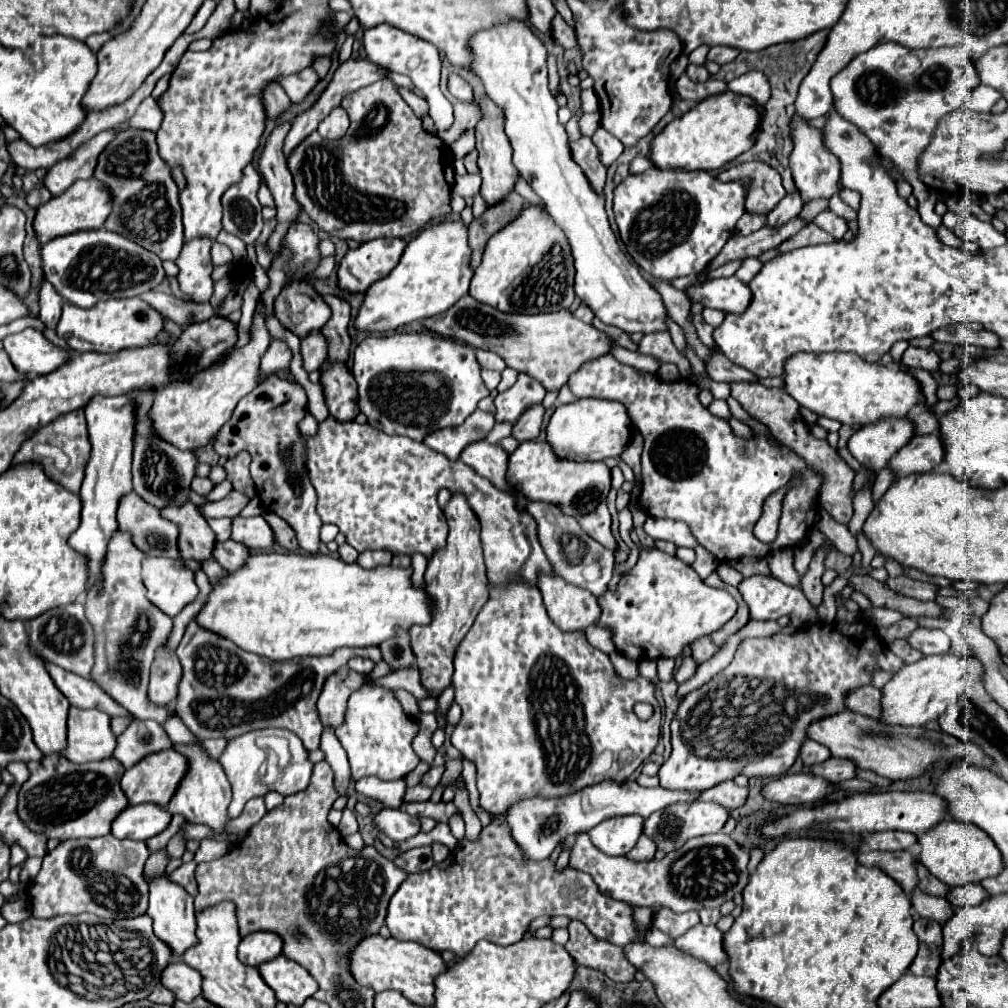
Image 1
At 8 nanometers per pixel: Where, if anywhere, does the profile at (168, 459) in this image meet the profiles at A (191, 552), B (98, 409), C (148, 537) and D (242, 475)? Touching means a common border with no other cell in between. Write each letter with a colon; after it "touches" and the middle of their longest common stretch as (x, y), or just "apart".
A: touches (174, 506)
B: touches (132, 440)
C: touches (145, 501)
D: apart

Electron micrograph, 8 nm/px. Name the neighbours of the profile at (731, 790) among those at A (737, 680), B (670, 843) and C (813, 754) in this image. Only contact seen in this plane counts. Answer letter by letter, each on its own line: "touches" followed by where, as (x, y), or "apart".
A: touches (717, 784)
B: touches (716, 803)
C: apart

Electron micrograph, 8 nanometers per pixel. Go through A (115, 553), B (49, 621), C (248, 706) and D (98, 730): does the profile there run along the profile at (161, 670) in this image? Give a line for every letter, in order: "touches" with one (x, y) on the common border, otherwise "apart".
A: touches (149, 681)
B: apart
C: touches (180, 676)
D: apart

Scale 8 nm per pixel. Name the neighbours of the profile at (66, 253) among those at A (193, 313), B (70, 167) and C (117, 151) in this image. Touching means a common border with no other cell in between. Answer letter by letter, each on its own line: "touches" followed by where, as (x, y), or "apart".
A: touches (147, 291)
B: apart
C: touches (134, 241)

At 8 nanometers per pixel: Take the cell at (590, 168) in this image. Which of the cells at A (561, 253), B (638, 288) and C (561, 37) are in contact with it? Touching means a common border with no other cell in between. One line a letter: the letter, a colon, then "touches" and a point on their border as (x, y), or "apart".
A: apart
B: touches (582, 170)
C: apart

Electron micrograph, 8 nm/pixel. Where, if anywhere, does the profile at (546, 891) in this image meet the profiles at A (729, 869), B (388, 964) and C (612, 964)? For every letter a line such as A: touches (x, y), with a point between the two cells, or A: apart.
A: touches (597, 886)
B: touches (417, 942)
C: touches (596, 936)

